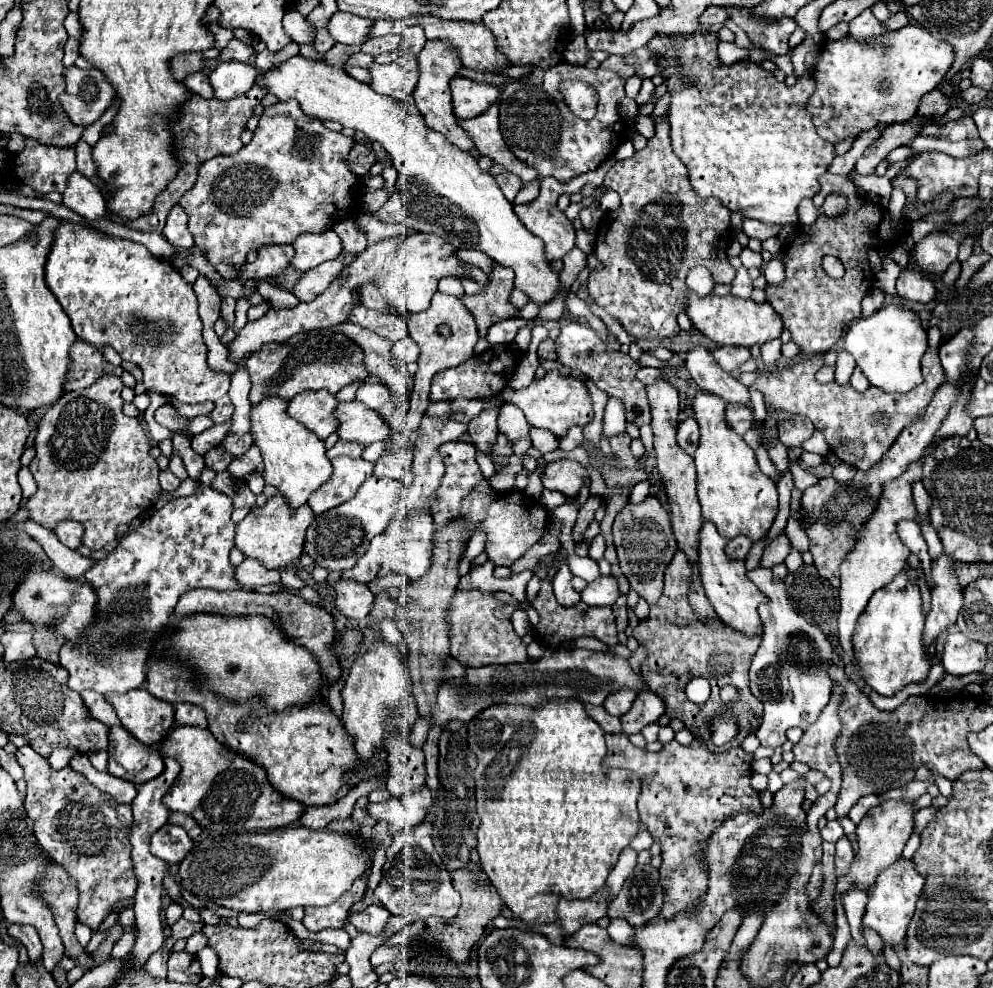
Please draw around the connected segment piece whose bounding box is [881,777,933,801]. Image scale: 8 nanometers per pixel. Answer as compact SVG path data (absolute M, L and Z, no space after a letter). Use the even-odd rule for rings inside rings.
M931 777L929 781L925 781L925 783L913 779L913 781L909 781L907 785L903 785L903 787L899 787L899 789L891 789L891 791L883 793L881 799L903 799L903 801L915 801L915 799L919 799L923 793L927 793L927 787L929 787L929 785L933 785L933 777Z

